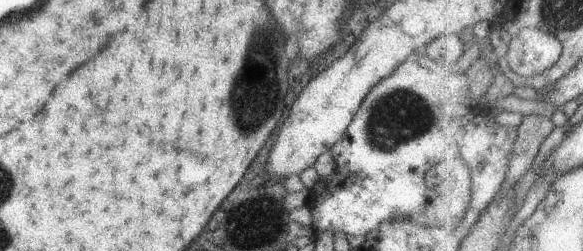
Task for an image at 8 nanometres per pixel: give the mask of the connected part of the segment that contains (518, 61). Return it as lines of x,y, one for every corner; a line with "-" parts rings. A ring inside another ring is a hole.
523,28
509,44
507,55
511,68
525,78
539,76
561,61
563,42
547,31

